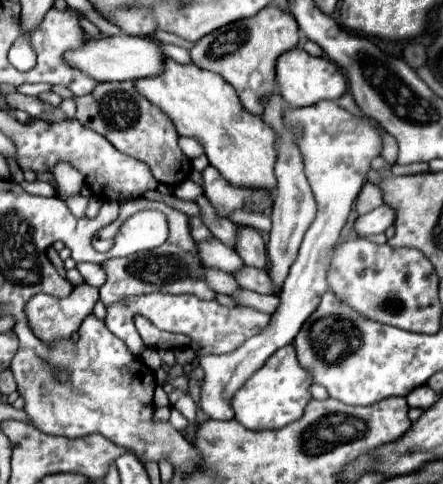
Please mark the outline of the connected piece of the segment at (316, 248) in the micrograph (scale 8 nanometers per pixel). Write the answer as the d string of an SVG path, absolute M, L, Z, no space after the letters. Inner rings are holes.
M320 101L310 107L300 109L286 109L284 125L294 131L298 125L302 127L302 137L296 139L296 145L304 157L304 169L308 183L316 197L316 219L308 227L298 259L292 265L292 271L282 287L280 293L280 305L272 313L272 319L260 335L254 335L252 339L244 341L238 349L226 355L206 355L200 357L200 367L204 369L204 381L202 381L202 393L200 393L200 407L210 419L228 421L234 417L234 411L230 407L230 401L234 393L246 383L248 375L256 373L270 355L274 355L280 347L292 343L296 337L296 331L300 331L304 319L316 311L320 303L320 295L328 291L326 271L328 263L332 261L332 251L338 243L340 231L350 215L352 203L356 195L360 193L366 173L370 171L370 161L380 155L382 149L382 137L376 129L374 119L366 117L354 117L346 109L342 109L336 101Z

